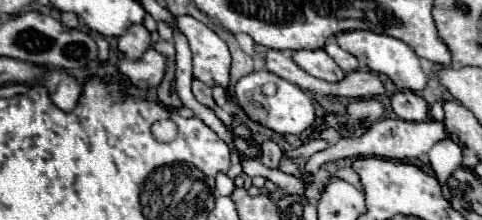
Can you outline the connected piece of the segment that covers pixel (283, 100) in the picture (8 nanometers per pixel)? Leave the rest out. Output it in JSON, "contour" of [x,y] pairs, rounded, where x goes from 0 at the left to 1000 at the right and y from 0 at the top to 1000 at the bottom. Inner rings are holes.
{"contour":[[[521,327],[512,336],[508,355],[500,355],[488,391],[488,436],[492,436],[492,464],[496,482],[512,509],[512,527],[579,609],[624,609],[633,600],[637,582],[649,573],[654,555],[654,509],[649,509],[649,464],[641,445],[637,418],[629,418],[620,391],[604,382],[604,373],[591,373],[583,364],[579,345],[562,336],[562,327]],[[554,373],[566,373],[571,409],[562,436],[554,436],[546,418],[546,391]]]}

